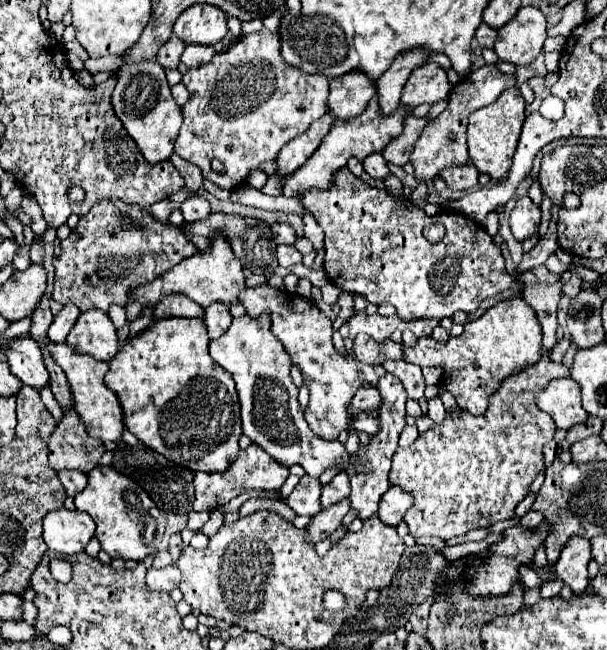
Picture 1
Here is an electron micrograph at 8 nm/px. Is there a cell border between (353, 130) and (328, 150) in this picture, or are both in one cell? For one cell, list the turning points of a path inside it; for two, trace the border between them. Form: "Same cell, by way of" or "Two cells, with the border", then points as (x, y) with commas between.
Same cell, by way of (340, 140)

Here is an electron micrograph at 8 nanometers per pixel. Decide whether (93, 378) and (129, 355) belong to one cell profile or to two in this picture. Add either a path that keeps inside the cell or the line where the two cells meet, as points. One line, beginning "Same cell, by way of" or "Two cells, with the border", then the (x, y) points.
Two cells, with the border (110, 362), (110, 369), (105, 375), (104, 382), (117, 395), (123, 410), (125, 430)

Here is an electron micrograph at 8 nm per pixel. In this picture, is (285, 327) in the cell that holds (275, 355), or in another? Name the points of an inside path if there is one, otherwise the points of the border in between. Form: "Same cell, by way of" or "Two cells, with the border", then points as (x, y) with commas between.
Two cells, with the border (246, 314), (249, 317), (257, 318), (264, 312), (269, 313), (271, 331), (283, 343), (285, 351), (292, 359), (292, 364)

